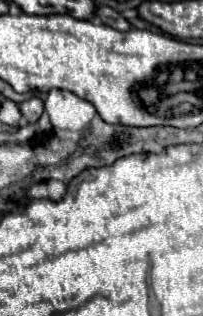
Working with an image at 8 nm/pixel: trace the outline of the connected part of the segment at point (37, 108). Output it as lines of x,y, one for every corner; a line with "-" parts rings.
31,97
31,99
23,101
23,103
19,105
19,109
21,109
23,117
25,117
29,123
37,123
37,121
39,121
39,117
43,115
43,111
45,111
43,101
41,101
39,97

